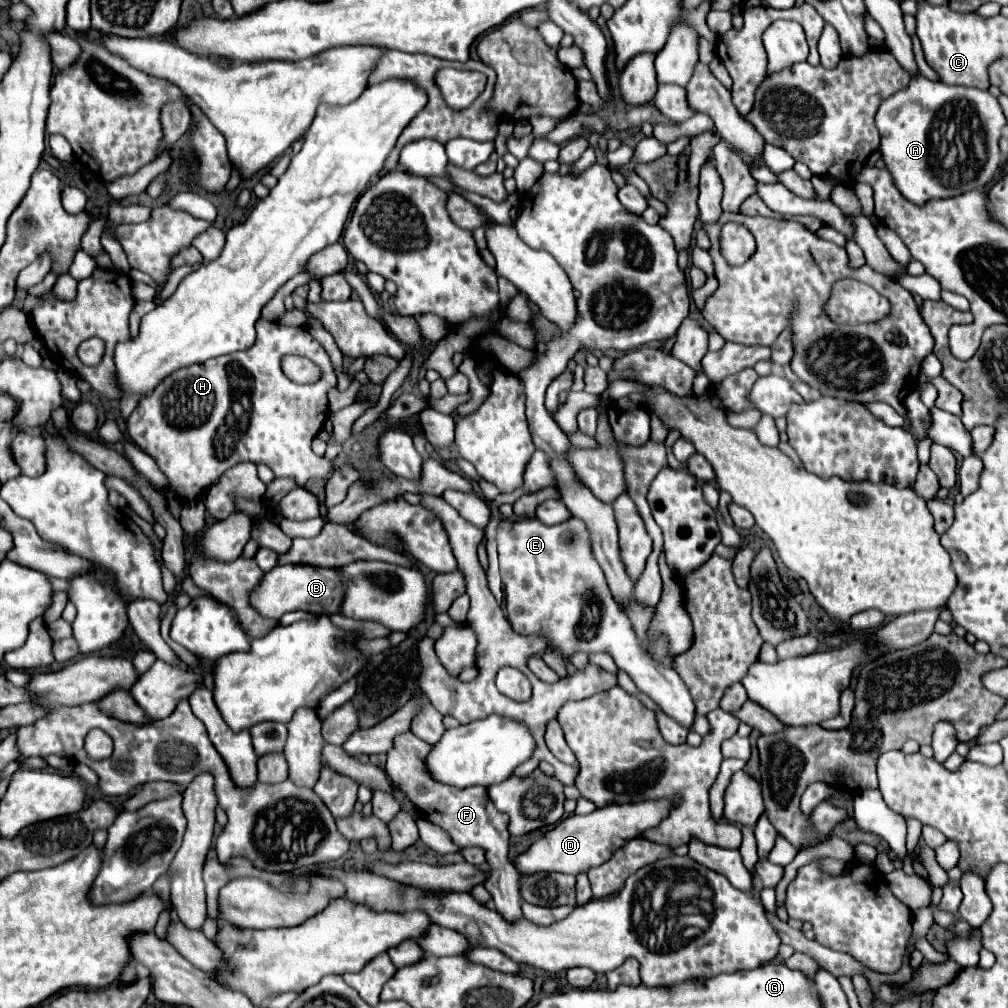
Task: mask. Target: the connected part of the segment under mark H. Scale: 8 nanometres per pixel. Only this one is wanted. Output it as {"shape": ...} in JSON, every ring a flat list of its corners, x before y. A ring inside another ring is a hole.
{"shape":[[260,318,256,322,256,332,256,344,250,350,192,364,164,378,164,382,160,382,128,418,130,438,140,450,156,460,160,470,170,478,170,488,182,500,200,498,228,468,238,462,264,462,278,478,292,476,300,486,312,478,326,478,332,470,332,464,324,462,324,458,316,456,310,448,328,414,328,392,338,384,326,350,304,326,282,326,274,320],[286,354,310,358,324,372,322,380,316,384,290,382,282,372,282,358]]}

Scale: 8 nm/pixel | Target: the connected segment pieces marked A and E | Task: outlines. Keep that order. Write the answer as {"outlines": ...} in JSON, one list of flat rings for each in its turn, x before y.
{"outlines":[[[918,74,906,90,896,92,892,98,882,102,876,114,876,126,880,130,880,152,886,170,890,172,894,186,912,204,924,206,934,198,954,198,974,190,976,186,986,186,1000,170,1002,154,998,150,998,140,1006,126,1006,118,998,100,988,90,932,82]],[[572,516,570,520,556,524,556,526,546,526,538,518,522,518,516,522,502,520,498,526,498,556,500,556,502,590,504,590,508,620,518,634,546,638,548,646,552,650,560,652,564,658,570,658,576,652,610,654,614,658,616,666,634,680,634,684,638,686,640,692,650,696,668,716,672,716,686,728,692,728,696,706,688,694,688,688,684,686,684,682,676,674,676,670,656,662,650,654,644,652,640,640,636,638,636,634,632,630,630,620,620,610,620,606,616,606,616,602,608,590,604,572,592,554,590,532,580,518]]]}

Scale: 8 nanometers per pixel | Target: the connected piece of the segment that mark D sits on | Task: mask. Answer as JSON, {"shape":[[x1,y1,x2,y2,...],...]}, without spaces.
{"shape":[[658,798,630,804,608,804,604,808,596,808,592,814,586,816,570,814,568,818,558,822,556,828,552,828,540,840,536,840,514,862,522,874,530,874,532,870,556,870,564,874,580,874,584,870,604,864,630,838,642,836,646,830,658,826,664,818,668,818,670,810,672,802,668,798]]}

